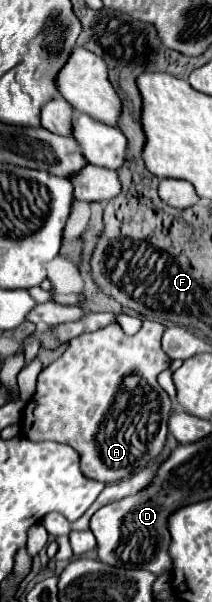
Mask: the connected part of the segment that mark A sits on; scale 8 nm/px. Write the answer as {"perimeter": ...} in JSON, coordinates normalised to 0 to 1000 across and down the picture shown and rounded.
{"perimeter":[[[679,532],[670,548],[632,558],[594,558],[557,538],[528,538],[340,561],[311,585],[189,618],[179,651],[104,684],[104,721],[170,734],[245,731],[340,741],[377,754],[396,787],[509,804],[613,794],[660,777],[745,764],[783,741],[792,694],[811,684],[802,658],[736,631],[745,621],[802,608],[802,595],[755,571],[764,551],[764,538]]]}

